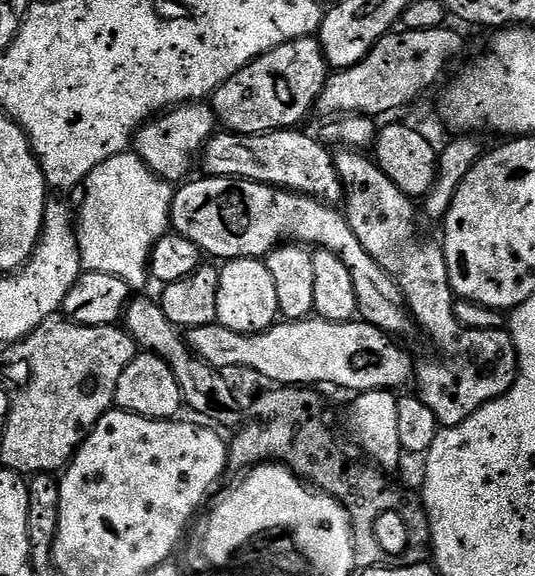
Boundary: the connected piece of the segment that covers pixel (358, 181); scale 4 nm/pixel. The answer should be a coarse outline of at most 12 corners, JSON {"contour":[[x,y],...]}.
{"contour":[[359,150],[334,153],[357,242],[440,360],[417,395],[456,428],[513,386],[510,331],[457,322],[442,247]]}

